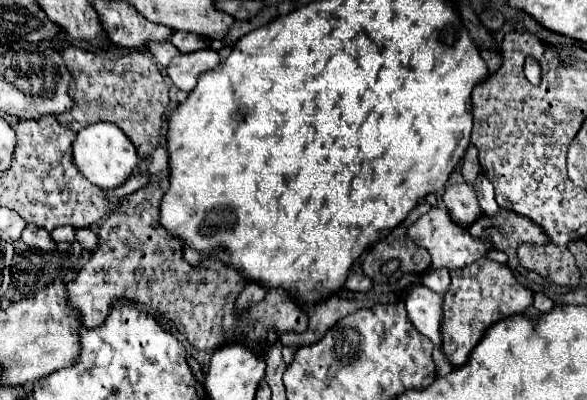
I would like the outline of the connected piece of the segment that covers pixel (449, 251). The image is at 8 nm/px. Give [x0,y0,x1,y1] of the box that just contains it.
[407,205,493,271]

